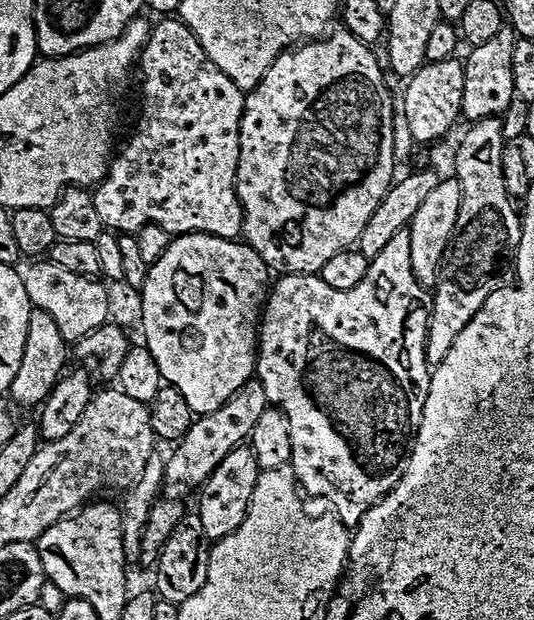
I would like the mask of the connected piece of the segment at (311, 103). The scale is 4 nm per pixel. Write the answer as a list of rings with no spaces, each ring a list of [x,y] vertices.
[[[338,28],[338,31],[332,34],[317,40],[303,41],[283,52],[264,72],[264,76],[254,85],[254,89],[245,95],[246,103],[242,109],[240,160],[236,168],[234,187],[238,193],[238,199],[242,201],[244,242],[262,257],[267,267],[279,266],[279,271],[292,274],[318,274],[322,266],[328,264],[328,259],[336,256],[336,252],[351,249],[357,243],[360,232],[364,232],[364,224],[368,224],[368,216],[376,212],[376,204],[380,204],[380,200],[390,189],[392,179],[395,177],[394,111],[396,98],[395,95],[394,98],[390,95],[390,90],[386,87],[387,75],[384,73],[383,63],[380,58],[380,63],[378,63],[377,56],[370,51],[373,49],[356,36],[352,36],[349,30]]]

